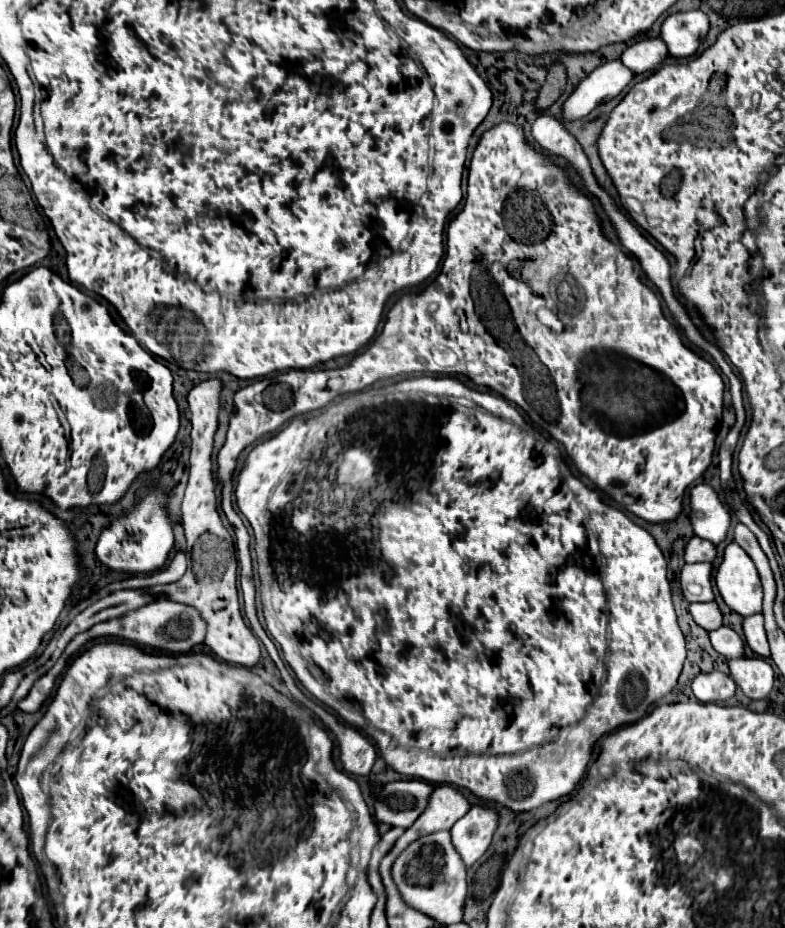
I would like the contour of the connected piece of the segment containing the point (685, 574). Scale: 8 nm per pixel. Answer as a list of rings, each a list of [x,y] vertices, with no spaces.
[[[694,563],[694,565],[684,565],[682,575],[682,593],[684,597],[694,603],[694,601],[714,601],[714,591],[712,591],[712,565],[710,563]]]

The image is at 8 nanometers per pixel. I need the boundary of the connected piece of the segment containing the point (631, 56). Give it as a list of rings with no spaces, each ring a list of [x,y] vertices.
[[[660,37],[656,39],[642,39],[632,43],[624,53],[622,61],[628,65],[634,73],[644,73],[644,71],[654,71],[660,67],[660,63],[666,59],[668,47]]]

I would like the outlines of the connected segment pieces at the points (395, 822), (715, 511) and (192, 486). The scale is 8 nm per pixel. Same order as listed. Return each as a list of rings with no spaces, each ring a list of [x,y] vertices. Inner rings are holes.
[[[418,779],[384,785],[374,805],[376,819],[392,827],[408,829],[428,807],[428,795],[432,795],[432,789],[434,785]]]
[[[696,485],[690,491],[692,503],[692,527],[694,533],[702,539],[712,541],[714,545],[722,543],[730,531],[732,517],[730,509],[720,501],[718,493],[710,485]]]
[[[208,379],[196,385],[188,393],[188,405],[190,405],[190,421],[192,421],[192,451],[190,451],[190,481],[186,487],[186,497],[182,501],[182,513],[184,513],[184,531],[188,549],[204,537],[204,533],[212,533],[212,537],[232,537],[228,529],[222,523],[222,517],[218,513],[218,499],[216,499],[216,483],[212,477],[212,445],[214,445],[214,433],[218,429],[218,411],[220,411],[220,391],[222,381],[220,379]]]

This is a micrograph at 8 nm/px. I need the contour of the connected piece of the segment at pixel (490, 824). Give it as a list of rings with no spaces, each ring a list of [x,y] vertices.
[[[476,803],[450,829],[452,843],[462,855],[466,867],[476,863],[492,843],[498,829],[498,811],[486,803]]]

